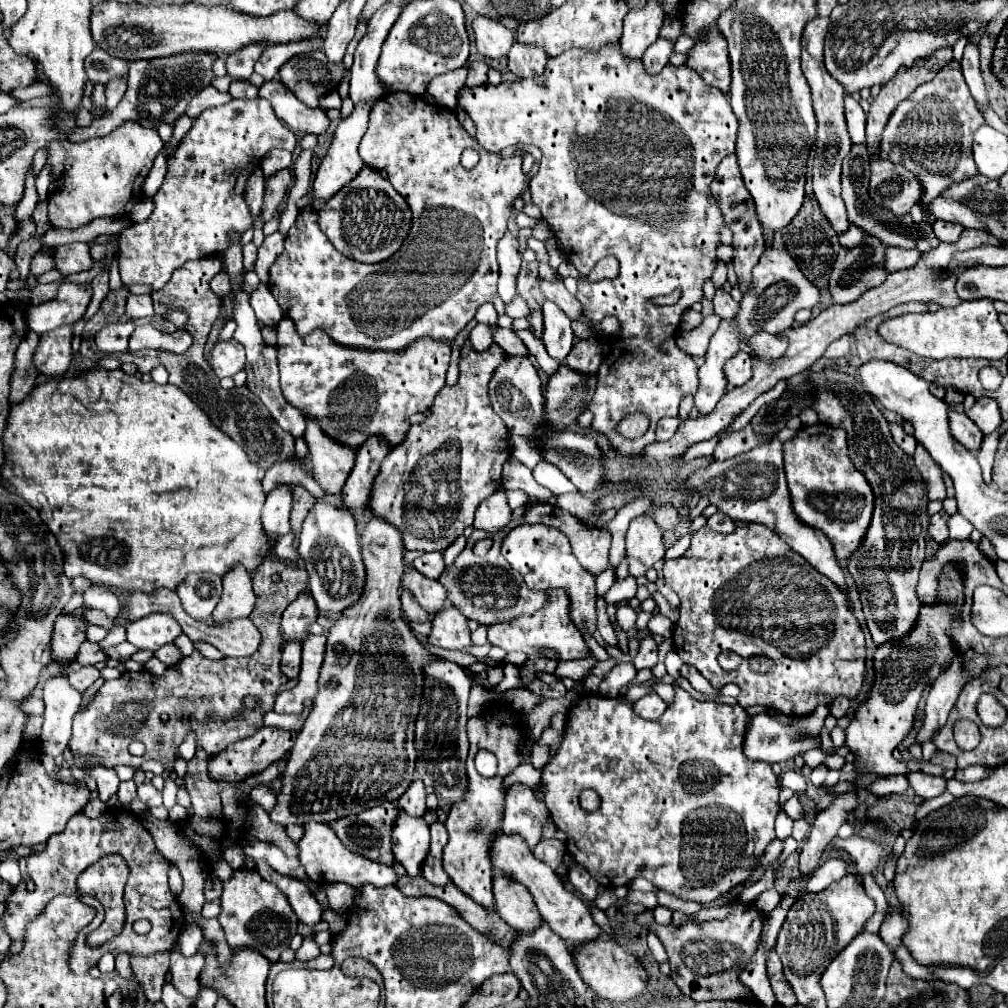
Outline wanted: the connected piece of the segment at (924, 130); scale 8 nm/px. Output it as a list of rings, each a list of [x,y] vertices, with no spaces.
[[[954,59],[946,63],[932,81],[920,85],[892,111],[880,139],[880,157],[902,163],[924,181],[924,197],[920,201],[920,205],[924,205],[924,201],[930,201],[948,185],[976,175],[972,139],[982,125],[984,117],[970,95],[960,63]]]

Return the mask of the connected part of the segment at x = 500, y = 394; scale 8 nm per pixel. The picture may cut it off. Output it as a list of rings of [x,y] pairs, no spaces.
[[[506,355],[504,361],[494,369],[492,379],[488,383],[488,395],[492,409],[504,419],[510,435],[522,435],[524,433],[540,433],[544,431],[542,411],[544,411],[544,397],[542,397],[542,383],[538,377],[536,367],[532,361],[524,355]]]

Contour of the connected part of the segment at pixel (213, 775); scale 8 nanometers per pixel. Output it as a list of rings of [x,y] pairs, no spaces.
[[[262,727],[258,729],[254,735],[240,739],[236,743],[230,743],[224,751],[220,751],[218,755],[208,759],[208,777],[212,781],[220,781],[220,783],[236,783],[242,781],[250,775],[262,773],[264,769],[268,769],[272,763],[280,761],[286,757],[288,749],[294,745],[294,737],[284,731],[284,729],[274,729],[274,727]]]

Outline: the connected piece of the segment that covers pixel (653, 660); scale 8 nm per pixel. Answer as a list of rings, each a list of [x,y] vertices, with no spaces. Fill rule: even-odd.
[[[648,631],[646,633],[646,637],[640,641],[640,651],[638,651],[638,655],[634,657],[634,667],[640,671],[640,669],[644,669],[644,667],[648,667],[648,669],[652,669],[656,663],[658,663],[658,643],[654,641],[654,637],[652,637],[652,633]]]

